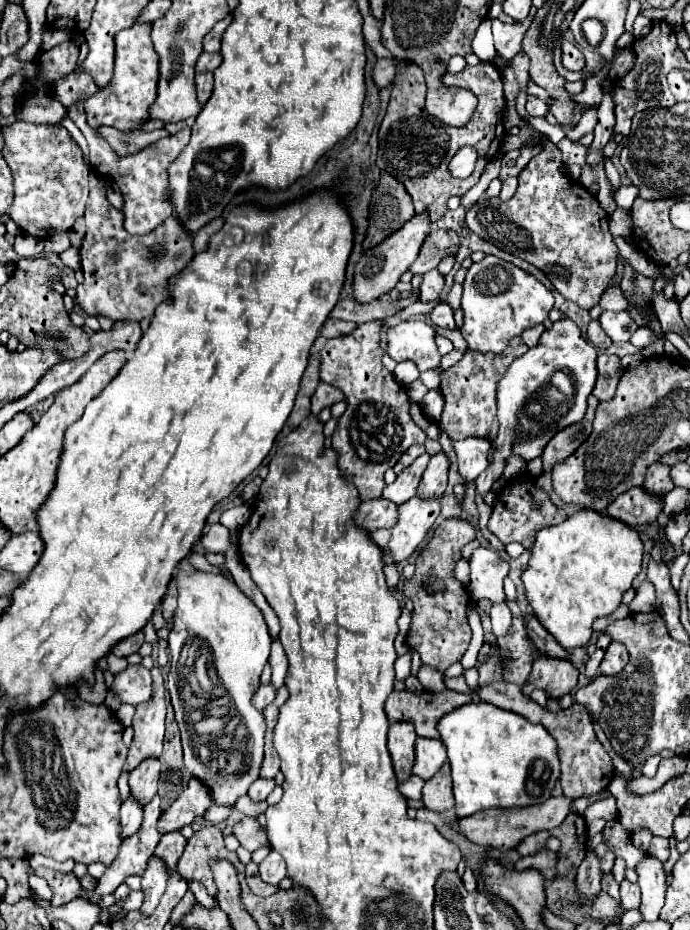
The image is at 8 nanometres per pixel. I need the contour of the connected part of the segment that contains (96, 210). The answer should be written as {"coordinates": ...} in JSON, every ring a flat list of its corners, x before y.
{"coordinates":[[90,173,90,197,86,201,84,219,86,237,80,247,84,283,76,287,76,303,80,309,90,317,102,315,112,321,142,321,144,317,152,317,156,307,170,297,170,277,186,269,194,257,192,237,174,215,144,237,128,235,122,227,122,211,108,203,104,183,96,173]]}

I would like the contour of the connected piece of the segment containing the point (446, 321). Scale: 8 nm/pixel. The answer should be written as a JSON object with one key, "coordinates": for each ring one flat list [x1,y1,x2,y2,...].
{"coordinates":[[440,303,432,313,430,319,436,327,446,327,446,329,456,329,454,325,454,317,452,317,452,309,446,303]]}

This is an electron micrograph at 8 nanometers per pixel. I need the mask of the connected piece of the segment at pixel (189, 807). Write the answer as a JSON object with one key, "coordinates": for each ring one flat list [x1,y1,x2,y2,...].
{"coordinates":[[190,779,182,795,160,815,160,821,158,821,160,833,164,835,170,831,178,831,186,825,192,825,196,819,202,817,202,813,210,805,212,805,210,791,204,785,200,785,198,779]]}

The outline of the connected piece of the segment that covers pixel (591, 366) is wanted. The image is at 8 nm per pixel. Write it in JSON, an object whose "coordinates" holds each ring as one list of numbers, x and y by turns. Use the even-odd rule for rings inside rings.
{"coordinates":[[560,319,560,321,556,321,552,325,550,331,542,333,542,337,540,337,540,341,538,341,538,345,534,349,528,349,522,357,518,357,508,367,508,373,504,373,504,377,498,381,498,389,496,389,496,405,498,405,498,421,500,421,498,435,492,441,492,447,496,449,496,453,490,457,490,465,484,469,484,473,480,473,480,477,476,479,476,491,480,495,486,495,488,491,492,491,492,485,494,485,496,479,502,477,502,471,504,471,506,461,508,461,510,455,518,455,526,463,536,459,536,457,540,457,547,443,558,430,562,430,564,427,572,425,572,423,578,423,584,417,586,399,590,397,590,393,594,389,594,383,596,383,596,375,598,375,596,357,598,357,598,349,586,341,582,333,580,333,580,327,572,319],[556,371,564,371,564,373,568,373,572,377,572,383,574,383,572,411,568,411,562,419,559,419,540,435,536,435,532,439,530,437,518,439,514,435,514,431,520,425,518,415,520,415,524,403,530,399,530,395,534,395,534,391,538,391,540,387,548,385,548,379,552,379,552,375]]}

